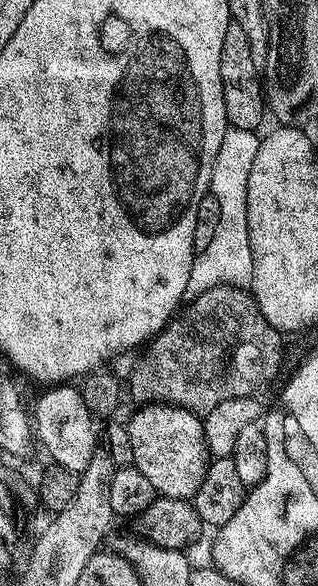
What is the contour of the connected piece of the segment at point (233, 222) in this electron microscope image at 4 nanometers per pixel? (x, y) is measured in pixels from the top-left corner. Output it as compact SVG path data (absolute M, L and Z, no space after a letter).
M228 127L225 130L222 145L218 145L218 157L214 157L214 169L210 184L210 193L214 197L214 201L218 201L218 229L214 229L214 237L210 237L210 245L206 245L206 249L197 251L193 258L190 281L186 281L185 300L197 299L202 293L206 293L206 289L214 289L222 285L245 289L252 286L254 257L251 255L250 235L247 232L247 181L261 140L261 136L254 131L238 129L237 127Z

